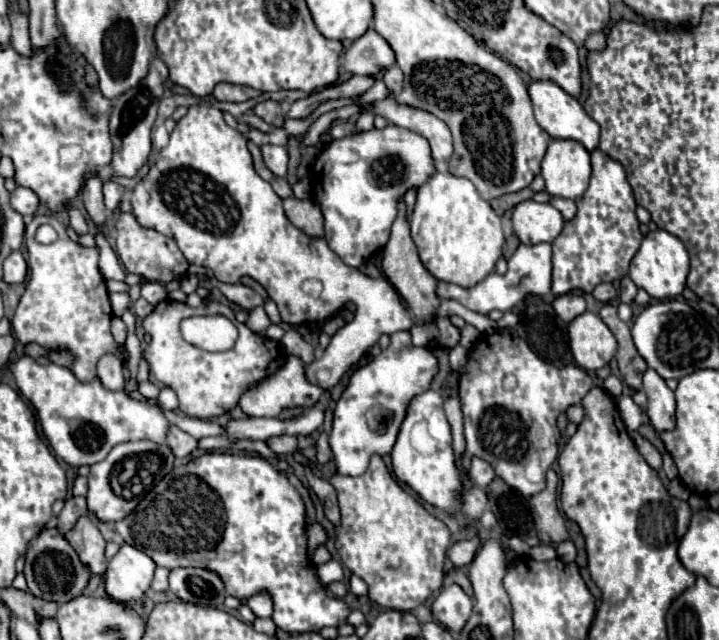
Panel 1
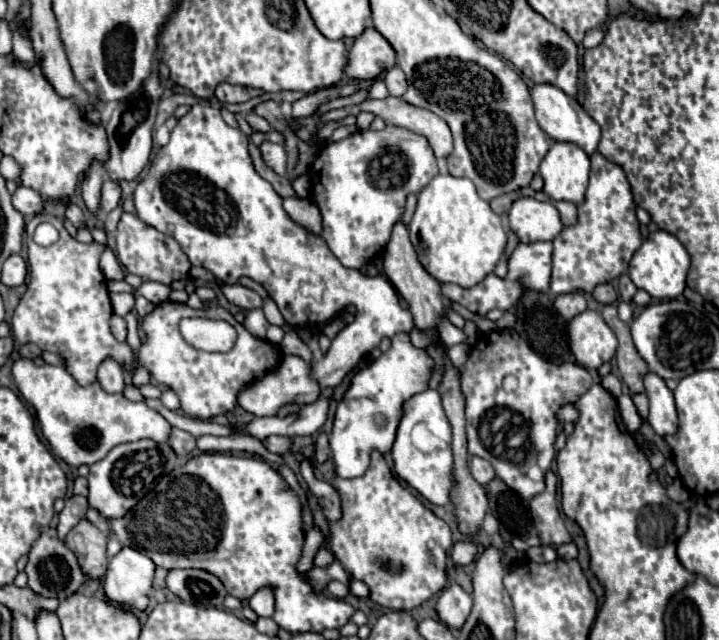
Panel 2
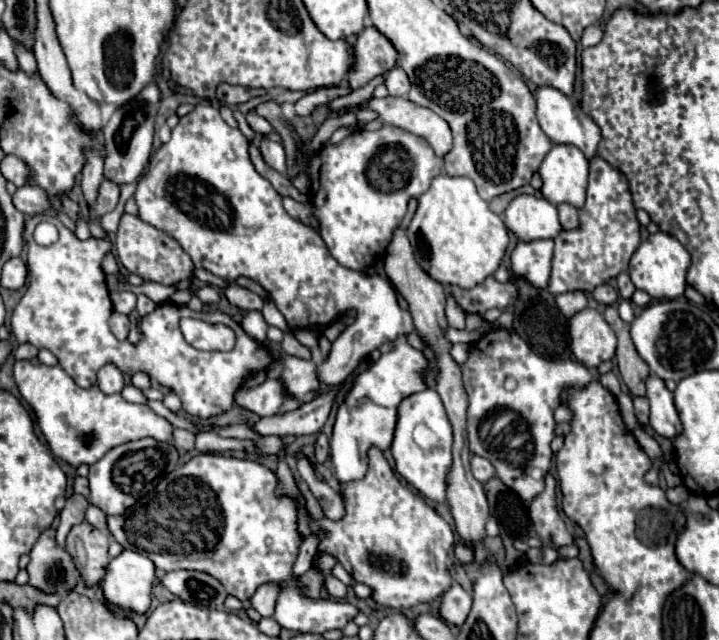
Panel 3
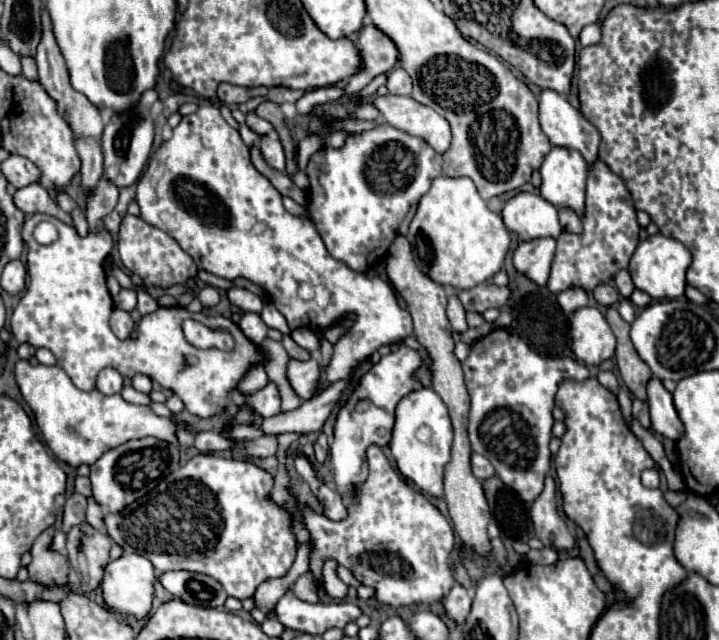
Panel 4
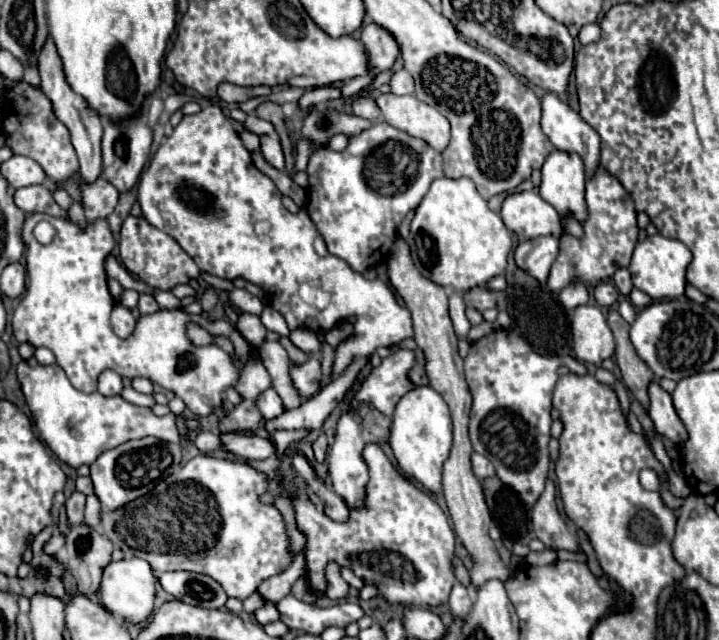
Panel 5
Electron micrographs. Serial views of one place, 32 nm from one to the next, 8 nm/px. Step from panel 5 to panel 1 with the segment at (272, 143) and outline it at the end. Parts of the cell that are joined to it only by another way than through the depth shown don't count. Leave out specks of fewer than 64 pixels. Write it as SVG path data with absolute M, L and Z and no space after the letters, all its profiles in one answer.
M266 144L266 146L262 146L262 154L264 154L264 164L268 166L268 170L274 176L284 178L286 168L288 168L288 150L284 146Z

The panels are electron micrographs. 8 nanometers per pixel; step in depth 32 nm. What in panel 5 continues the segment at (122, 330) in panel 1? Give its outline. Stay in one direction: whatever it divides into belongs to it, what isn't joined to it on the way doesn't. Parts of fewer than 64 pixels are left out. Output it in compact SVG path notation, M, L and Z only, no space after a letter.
M116 304L114 310L112 310L112 320L110 320L110 324L112 324L112 330L114 330L114 334L116 334L118 338L128 338L128 336L132 334L134 326L136 326L136 320L134 320L134 316L130 314L130 310L126 310L126 308L122 308L120 304Z

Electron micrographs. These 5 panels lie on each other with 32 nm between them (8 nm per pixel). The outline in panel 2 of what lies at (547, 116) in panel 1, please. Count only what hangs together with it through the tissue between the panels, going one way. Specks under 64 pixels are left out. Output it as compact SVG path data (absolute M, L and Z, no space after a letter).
M534 84L530 88L530 94L532 94L534 110L536 110L536 120L538 120L540 128L552 140L558 140L558 142L574 142L586 154L592 154L598 148L600 126L596 126L596 122L592 122L592 118L584 112L584 108L578 104L576 98L568 96L566 92L562 92L560 88L556 88L552 84Z

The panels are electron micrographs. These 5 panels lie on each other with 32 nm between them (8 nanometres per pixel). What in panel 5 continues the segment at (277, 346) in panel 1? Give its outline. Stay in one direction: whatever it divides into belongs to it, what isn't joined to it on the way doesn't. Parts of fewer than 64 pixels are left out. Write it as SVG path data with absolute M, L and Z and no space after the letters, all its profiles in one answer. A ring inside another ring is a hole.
M32 214L24 222L22 238L28 248L28 284L26 294L12 316L12 332L18 342L50 348L56 356L56 364L66 372L72 386L82 392L94 392L98 374L110 368L122 378L150 378L154 384L160 384L182 398L186 408L196 416L210 416L224 404L224 392L236 386L242 366L254 358L254 348L236 326L228 320L208 320L202 314L186 314L182 308L174 308L140 316L134 334L120 340L110 328L114 301L106 286L104 260L114 248L114 238L106 220L88 224L86 230L80 230L68 220L48 214ZM40 220L48 220L56 228L56 238L46 246L38 244L32 234ZM188 320L194 320L212 334L228 336L242 356L232 358L218 346L192 346L184 334L184 322Z

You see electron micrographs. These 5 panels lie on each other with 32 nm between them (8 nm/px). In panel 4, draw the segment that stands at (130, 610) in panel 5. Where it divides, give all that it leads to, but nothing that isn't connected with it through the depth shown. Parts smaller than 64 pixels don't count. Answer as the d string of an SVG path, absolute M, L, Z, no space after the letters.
M122 554L118 560L112 560L106 566L106 572L104 572L104 578L102 578L102 584L100 584L104 602L120 614L144 618L152 608L154 580L156 580L154 566L148 558L144 558L140 554Z

